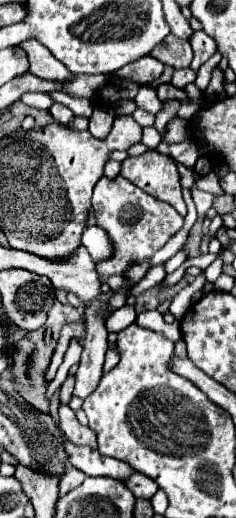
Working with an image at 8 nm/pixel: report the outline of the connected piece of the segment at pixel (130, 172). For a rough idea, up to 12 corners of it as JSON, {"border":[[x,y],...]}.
{"border":[[156,150],[126,158],[120,176],[184,214],[176,162]]}

